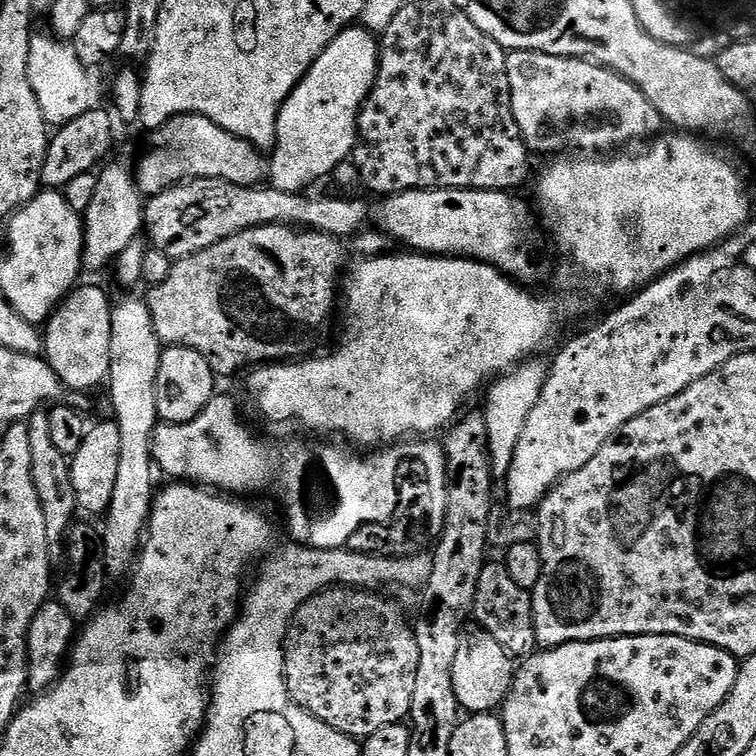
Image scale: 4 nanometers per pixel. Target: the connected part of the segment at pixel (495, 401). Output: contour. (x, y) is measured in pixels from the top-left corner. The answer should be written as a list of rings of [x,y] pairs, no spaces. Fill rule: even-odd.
[[[540,356],[531,357],[497,377],[487,389],[484,417],[487,422],[488,452],[491,454],[492,473],[495,477],[505,477],[514,458],[514,449],[522,436],[526,419],[541,397],[542,386],[548,376],[548,364]]]

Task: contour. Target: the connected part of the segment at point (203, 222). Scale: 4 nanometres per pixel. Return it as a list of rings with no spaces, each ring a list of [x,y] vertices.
[[[189,179],[182,184],[173,184],[156,196],[147,197],[143,231],[151,247],[164,251],[171,258],[179,258],[209,248],[259,224],[299,226],[304,230],[326,232],[337,238],[349,238],[369,223],[370,208],[360,200],[308,195],[312,194],[283,192],[271,186],[231,184],[222,179]]]

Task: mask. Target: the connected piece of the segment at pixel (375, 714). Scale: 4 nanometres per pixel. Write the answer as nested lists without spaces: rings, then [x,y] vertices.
[[[329,586],[323,592],[315,592],[292,616],[288,627],[288,633],[284,639],[284,681],[288,687],[290,698],[298,706],[302,706],[314,718],[326,722],[334,730],[341,732],[343,736],[353,738],[367,738],[376,729],[391,724],[399,724],[411,713],[412,695],[414,694],[414,678],[418,674],[418,642],[413,625],[410,623],[410,616],[404,613],[404,608],[396,600],[388,596],[379,596],[380,592],[360,587]]]

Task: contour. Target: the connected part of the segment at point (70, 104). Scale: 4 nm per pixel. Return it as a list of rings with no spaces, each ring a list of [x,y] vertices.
[[[52,34],[33,35],[28,77],[30,86],[34,86],[34,94],[38,94],[38,106],[42,106],[44,121],[49,126],[74,122],[78,114],[86,114],[93,107],[92,80],[88,76],[91,76],[89,69],[82,62],[78,62],[78,54],[71,43]]]

